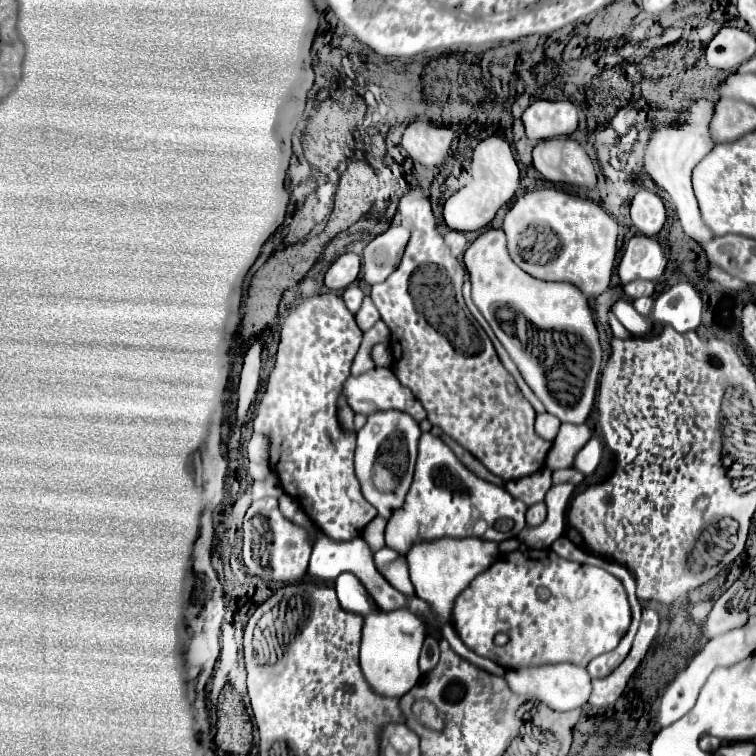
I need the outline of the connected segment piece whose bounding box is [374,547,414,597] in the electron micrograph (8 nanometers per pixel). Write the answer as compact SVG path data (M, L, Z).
M384 547L384 549L374 553L374 563L376 563L376 569L380 571L380 575L384 575L384 579L394 589L398 589L406 597L414 595L414 587L412 587L412 583L408 579L406 561L404 561L404 557L400 553L392 551L390 547Z

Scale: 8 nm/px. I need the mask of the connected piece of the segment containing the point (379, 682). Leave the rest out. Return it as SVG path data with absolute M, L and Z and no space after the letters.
M348 573L340 575L334 585L336 585L340 605L346 611L358 613L364 617L362 643L360 643L360 665L362 665L366 681L372 685L374 691L378 691L384 697L402 697L420 679L418 655L426 639L426 625L418 619L418 615L414 615L406 607L398 611L388 611L388 613L380 611L374 605L374 601L366 595L366 589L360 585L360 581L354 575L348 575Z

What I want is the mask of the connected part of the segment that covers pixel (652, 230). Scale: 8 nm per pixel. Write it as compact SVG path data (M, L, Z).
M642 189L632 199L630 217L642 235L658 235L658 231L666 221L664 203L656 193Z

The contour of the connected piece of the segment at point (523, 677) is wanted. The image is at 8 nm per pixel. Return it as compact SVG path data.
M556 663L556 665L548 665L548 667L524 667L520 671L504 669L504 679L506 679L510 691L514 691L518 695L532 695L554 711L578 709L588 701L588 697L592 693L592 685L590 685L592 679L590 679L588 671L584 667L576 667L572 663Z

